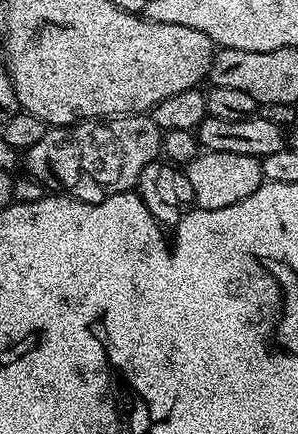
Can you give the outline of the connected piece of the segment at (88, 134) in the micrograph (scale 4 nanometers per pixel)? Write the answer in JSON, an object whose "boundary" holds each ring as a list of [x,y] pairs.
{"boundary":[[[124,115],[110,119],[92,119],[73,125],[48,128],[38,143],[25,151],[26,171],[32,178],[51,191],[62,191],[66,196],[79,201],[104,201],[118,193],[134,190],[139,184],[141,171],[160,156],[163,133],[147,115]]]}

